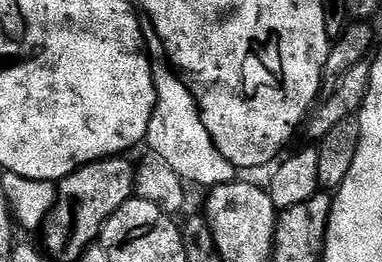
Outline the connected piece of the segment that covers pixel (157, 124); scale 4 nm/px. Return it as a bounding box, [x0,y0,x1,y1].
[147,60,234,188]

